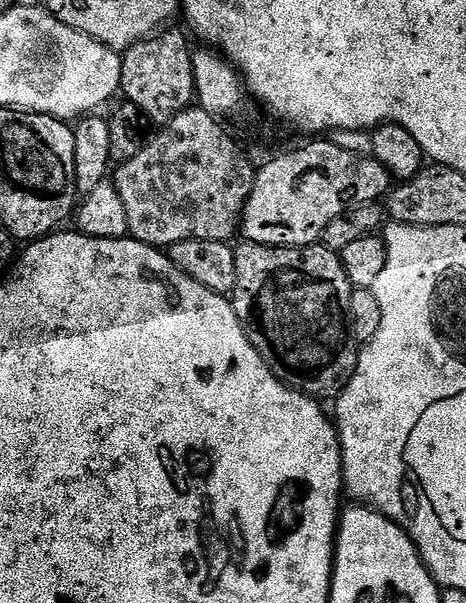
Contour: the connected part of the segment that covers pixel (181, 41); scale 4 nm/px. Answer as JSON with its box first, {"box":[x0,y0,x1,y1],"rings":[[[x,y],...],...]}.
{"box":[120,33,194,127],"rings":[[[181,33],[150,35],[124,50],[121,62],[120,92],[124,100],[136,107],[142,118],[150,117],[160,127],[177,113],[194,104],[191,48]]]}

